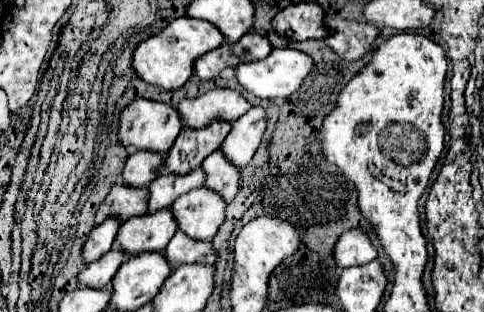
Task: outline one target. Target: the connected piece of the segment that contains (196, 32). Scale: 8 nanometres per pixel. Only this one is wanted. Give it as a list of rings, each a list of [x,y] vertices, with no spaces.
[[[179,17],[173,19],[163,31],[137,45],[133,53],[133,69],[143,81],[151,85],[159,85],[169,91],[179,89],[193,75],[195,61],[207,51],[217,49],[223,41],[225,41],[223,33],[219,33],[219,29],[213,23],[191,17]]]

